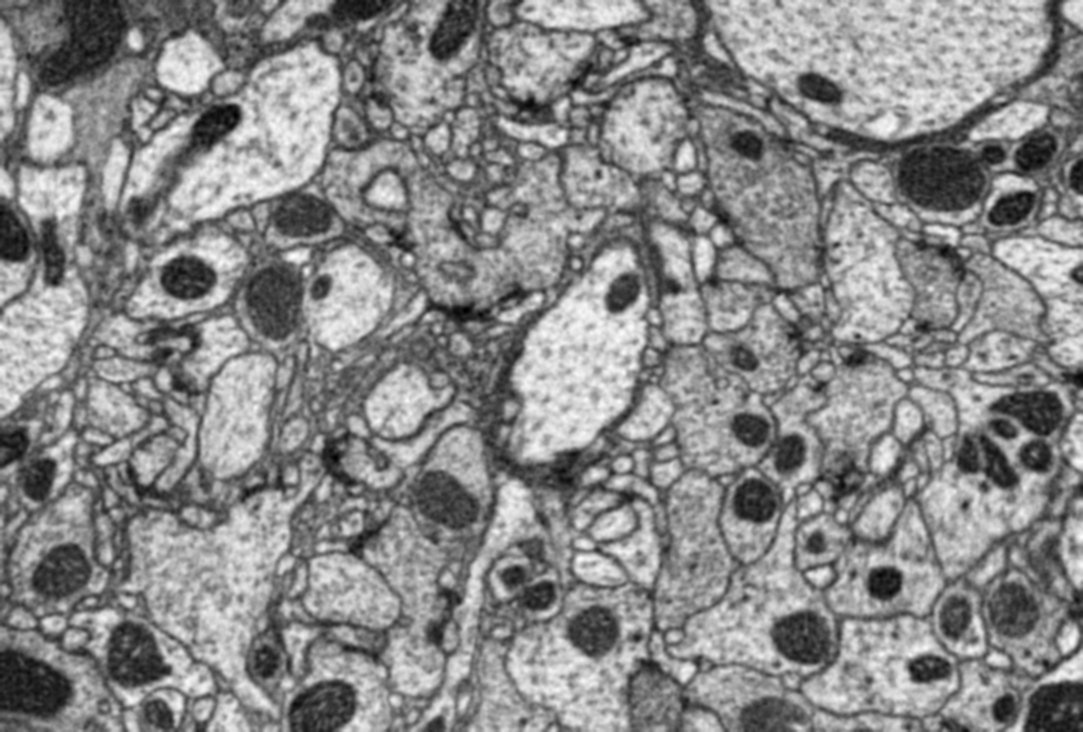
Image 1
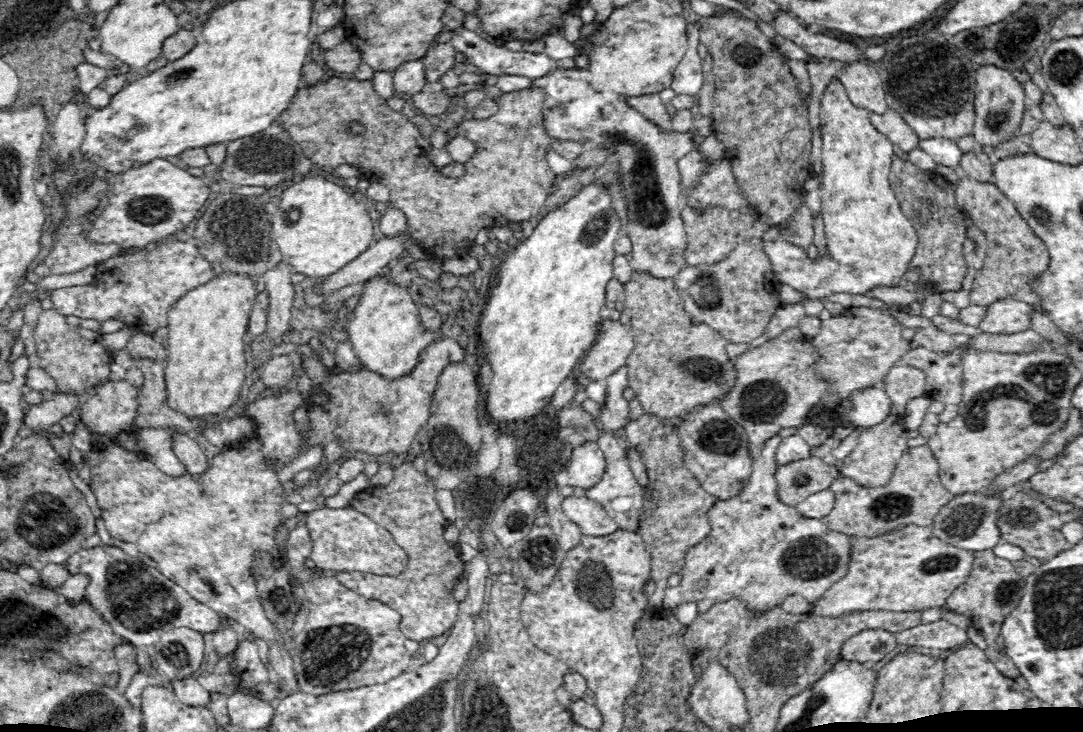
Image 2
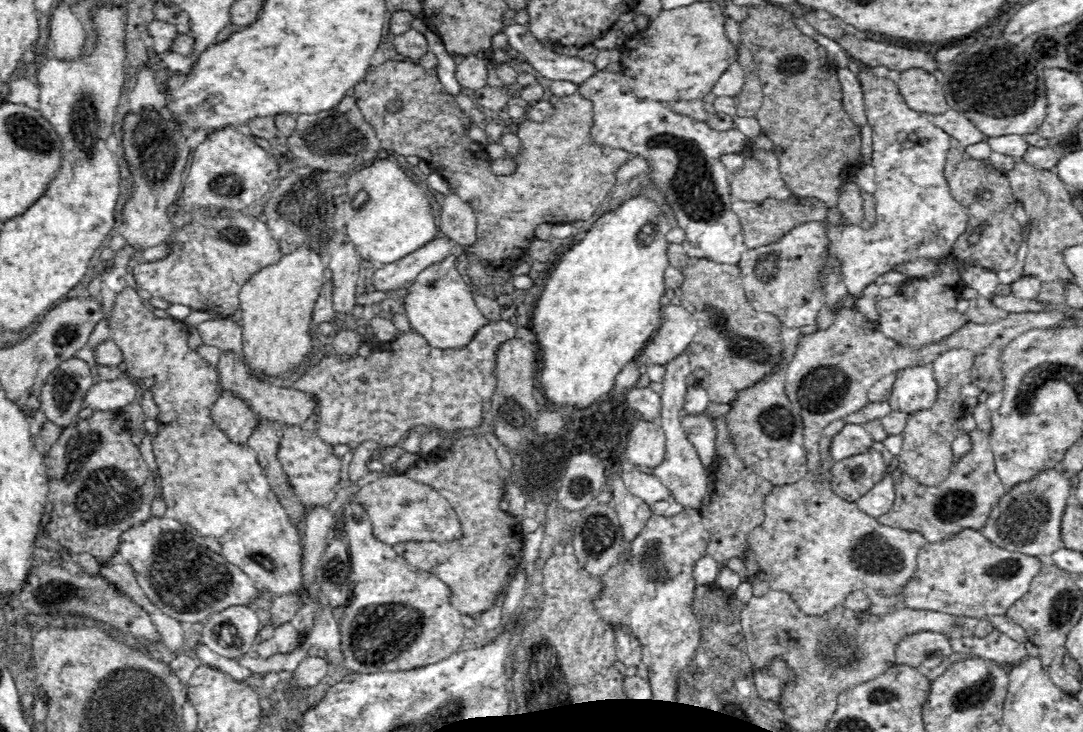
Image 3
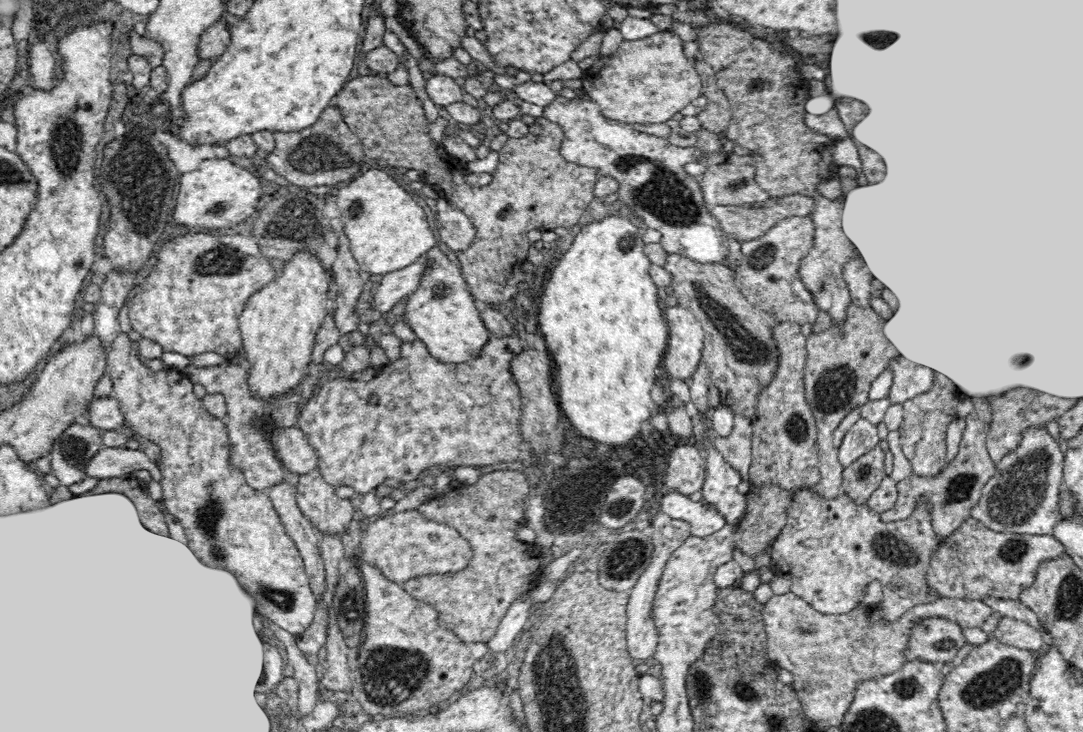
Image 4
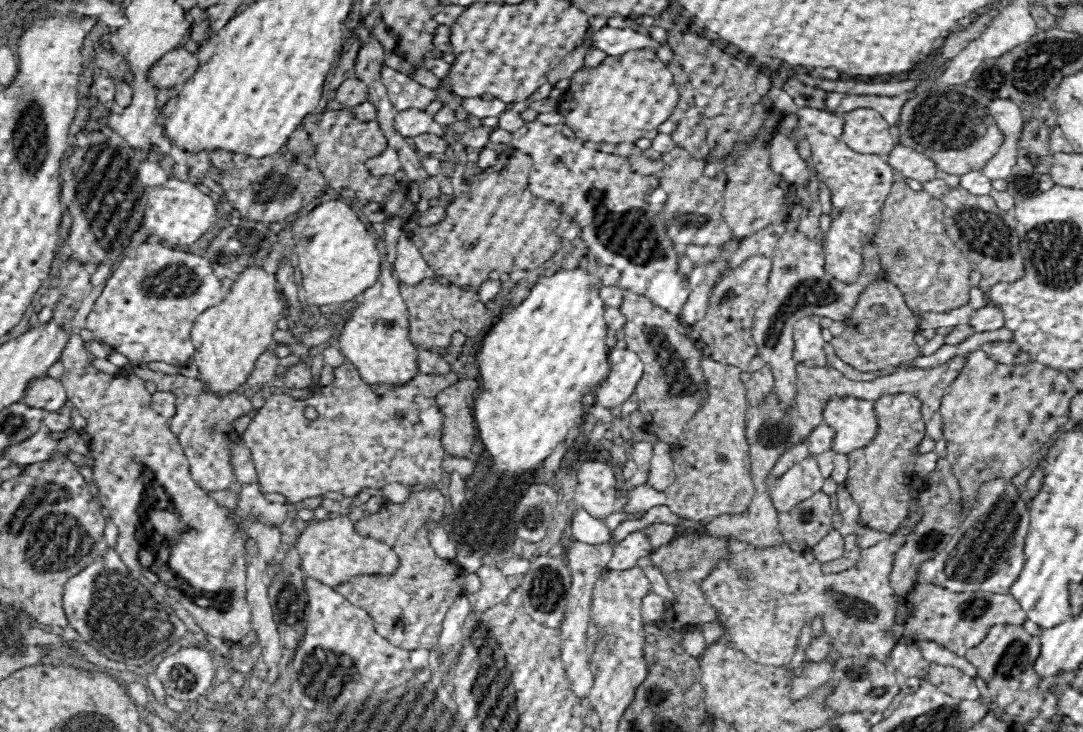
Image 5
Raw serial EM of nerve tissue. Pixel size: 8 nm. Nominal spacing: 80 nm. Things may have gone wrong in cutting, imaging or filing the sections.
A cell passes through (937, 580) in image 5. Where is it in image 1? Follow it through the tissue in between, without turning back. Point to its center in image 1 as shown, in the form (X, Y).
(958, 621)

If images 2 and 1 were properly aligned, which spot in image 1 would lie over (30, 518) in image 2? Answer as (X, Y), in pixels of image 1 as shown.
(47, 569)

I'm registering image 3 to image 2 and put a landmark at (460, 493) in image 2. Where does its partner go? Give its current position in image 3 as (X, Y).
(524, 461)

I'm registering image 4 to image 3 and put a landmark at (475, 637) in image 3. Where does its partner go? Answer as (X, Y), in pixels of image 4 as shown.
(488, 670)

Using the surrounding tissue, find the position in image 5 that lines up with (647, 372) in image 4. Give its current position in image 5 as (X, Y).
(575, 400)

